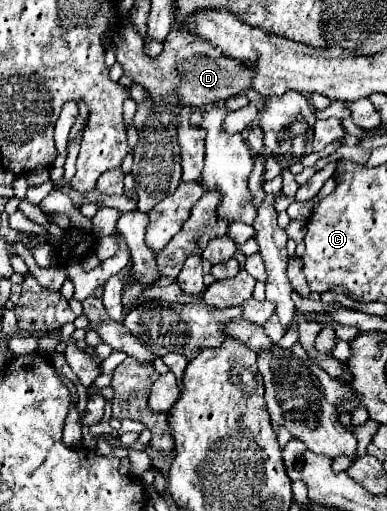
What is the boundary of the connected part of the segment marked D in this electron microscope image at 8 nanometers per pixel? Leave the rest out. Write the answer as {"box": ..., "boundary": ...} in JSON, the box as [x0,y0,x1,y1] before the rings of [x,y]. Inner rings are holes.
{"box":[112,23,252,107],"boundary":[[[122,23],[120,29],[114,31],[112,43],[116,47],[116,61],[122,65],[124,75],[142,85],[154,97],[168,101],[172,99],[174,91],[182,105],[202,107],[218,99],[246,95],[252,91],[250,67],[242,67],[238,61],[224,57],[220,49],[214,49],[210,43],[204,43],[200,37],[194,37],[188,31],[172,29],[164,41],[164,51],[154,59],[144,55],[144,45],[130,23]]]}

